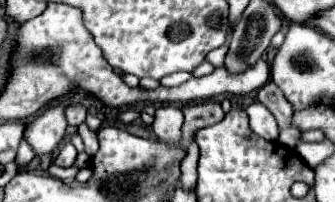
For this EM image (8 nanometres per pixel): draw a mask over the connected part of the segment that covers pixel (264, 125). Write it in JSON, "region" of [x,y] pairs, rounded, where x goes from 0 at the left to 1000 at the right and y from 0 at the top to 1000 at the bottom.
{"region":[[[758,505],[734,535],[734,554],[740,554],[746,634],[758,663],[770,663],[776,683],[794,683],[806,703],[818,703],[830,683],[824,584],[806,564],[806,545],[794,525],[782,525],[776,505]]]}

